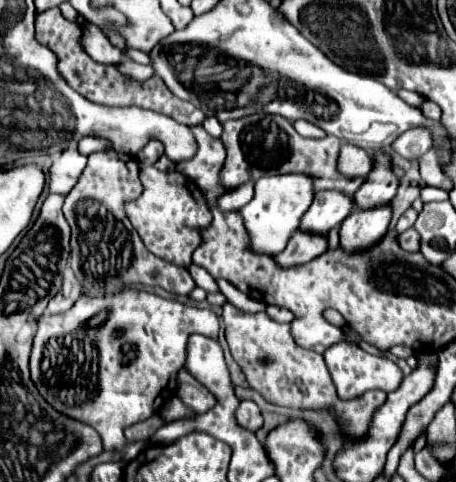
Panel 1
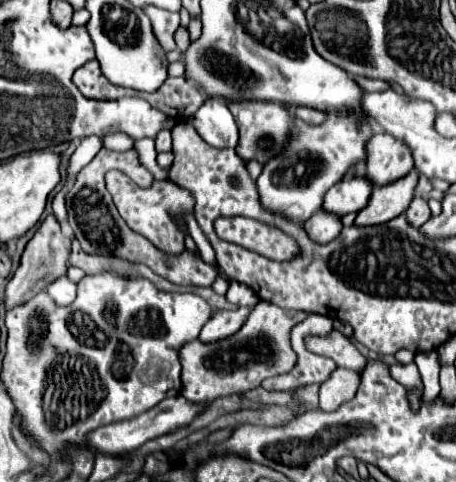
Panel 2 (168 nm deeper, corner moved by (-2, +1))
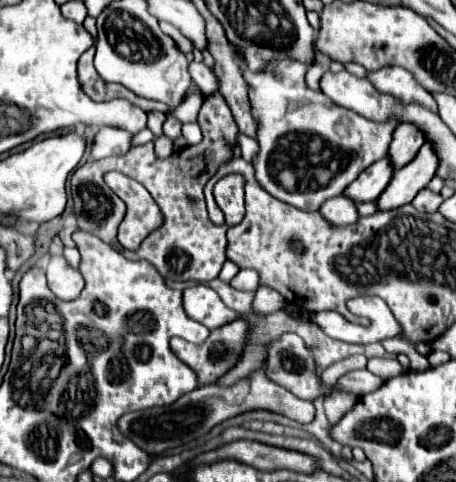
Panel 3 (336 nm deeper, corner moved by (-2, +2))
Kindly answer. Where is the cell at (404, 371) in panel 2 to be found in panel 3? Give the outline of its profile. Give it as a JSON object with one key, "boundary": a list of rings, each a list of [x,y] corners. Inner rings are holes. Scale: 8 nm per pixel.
{"boundary":[[[370,359],[368,361],[368,367],[366,367],[370,373],[374,373],[374,375],[378,375],[378,377],[382,377],[384,381],[386,379],[392,379],[392,377],[396,377],[396,375],[402,375],[406,369],[396,361],[396,359]]]}

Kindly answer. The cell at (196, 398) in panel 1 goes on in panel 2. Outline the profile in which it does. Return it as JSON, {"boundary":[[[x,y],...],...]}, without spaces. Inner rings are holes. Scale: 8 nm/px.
{"boundary":[[[260,300],[244,320],[244,326],[230,338],[202,344],[200,340],[182,346],[182,396],[196,404],[208,404],[224,396],[242,394],[258,388],[264,378],[286,374],[296,364],[296,352],[290,346],[290,328],[306,318],[304,312],[284,310],[276,304]]]}

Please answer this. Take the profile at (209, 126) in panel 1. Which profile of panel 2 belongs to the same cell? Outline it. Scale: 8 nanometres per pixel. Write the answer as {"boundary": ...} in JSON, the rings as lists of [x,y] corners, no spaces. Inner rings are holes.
{"boundary":[[[206,100],[204,106],[194,114],[192,126],[196,132],[216,148],[234,148],[238,140],[236,122],[226,104],[220,100]]]}

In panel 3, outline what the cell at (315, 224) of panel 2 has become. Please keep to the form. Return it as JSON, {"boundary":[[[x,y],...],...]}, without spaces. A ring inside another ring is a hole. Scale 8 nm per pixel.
{"boundary":[[[344,195],[328,199],[320,207],[320,213],[334,225],[350,225],[350,223],[356,223],[358,217],[360,217],[358,209],[356,209],[356,203],[348,197],[344,197]]]}

